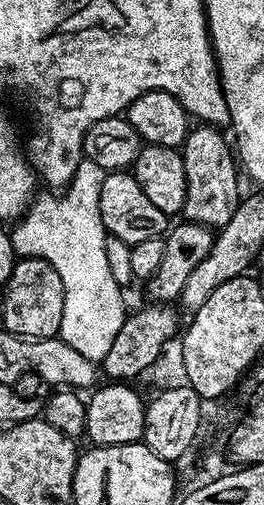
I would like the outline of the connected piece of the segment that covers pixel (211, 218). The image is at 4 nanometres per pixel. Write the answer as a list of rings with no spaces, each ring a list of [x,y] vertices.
[[[213,125],[194,126],[180,148],[183,170],[187,172],[184,218],[190,223],[198,223],[210,229],[220,229],[227,225],[227,221],[235,217],[235,209],[243,198],[241,187],[237,184],[239,167],[235,162],[234,148],[230,140],[225,140],[217,131],[220,130]]]

